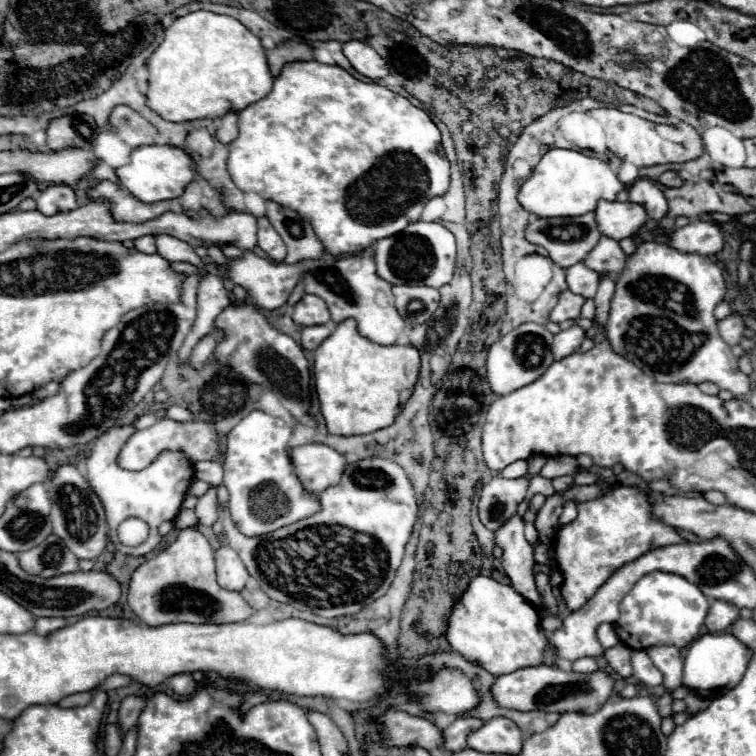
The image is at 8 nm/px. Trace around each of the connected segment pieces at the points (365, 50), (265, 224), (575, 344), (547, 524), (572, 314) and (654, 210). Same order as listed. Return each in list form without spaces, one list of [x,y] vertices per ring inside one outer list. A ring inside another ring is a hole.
[[[352,40],[352,42],[342,44],[342,50],[344,50],[344,56],[350,60],[350,64],[366,78],[380,80],[390,74],[390,68],[384,62],[384,58],[368,44]]]
[[[258,218],[258,246],[276,262],[282,262],[286,256],[286,246],[268,218]]]
[[[572,326],[568,330],[562,330],[554,336],[554,344],[552,344],[552,352],[556,360],[562,360],[574,352],[580,350],[580,344],[584,340],[584,330],[580,326]]]
[[[554,492],[552,496],[546,498],[544,506],[540,508],[538,516],[536,516],[536,530],[540,532],[540,542],[544,544],[550,544],[552,542],[552,536],[556,534],[558,530],[558,518],[562,514],[562,506],[564,506],[564,496],[562,492]]]
[[[564,290],[558,298],[558,304],[554,306],[554,310],[550,312],[548,320],[550,322],[564,322],[568,318],[578,318],[580,316],[580,308],[584,304],[584,298],[578,294],[572,294],[570,290]]]
[[[636,180],[628,190],[628,200],[640,204],[652,220],[660,220],[668,212],[668,202],[662,190],[650,180]]]

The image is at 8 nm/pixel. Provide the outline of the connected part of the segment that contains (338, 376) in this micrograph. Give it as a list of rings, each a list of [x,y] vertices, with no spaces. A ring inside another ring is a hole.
[[[344,320],[314,352],[314,386],[326,428],[336,436],[356,436],[386,428],[412,396],[420,352],[414,346],[380,346],[362,338],[354,320]]]

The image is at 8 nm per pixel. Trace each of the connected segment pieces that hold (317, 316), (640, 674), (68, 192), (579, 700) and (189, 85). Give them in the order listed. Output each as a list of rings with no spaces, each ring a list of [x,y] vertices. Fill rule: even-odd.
[[[304,294],[300,302],[294,304],[292,320],[300,326],[314,326],[314,324],[328,324],[330,322],[330,312],[326,304],[312,294]]]
[[[634,650],[632,652],[632,668],[634,668],[634,678],[640,680],[646,686],[658,686],[662,684],[662,674],[660,670],[650,662],[648,654],[644,650]]]
[[[64,184],[46,186],[36,202],[38,202],[38,210],[46,216],[54,216],[58,212],[70,212],[78,206],[74,190]]]
[[[530,666],[530,668],[520,668],[516,672],[498,676],[492,694],[496,702],[504,708],[512,710],[542,710],[542,712],[584,712],[584,714],[594,714],[614,692],[614,678],[606,674],[604,670],[596,670],[592,674],[582,674],[582,672],[566,672],[558,666]]]
[[[206,10],[174,18],[174,22],[168,28],[164,28],[164,38],[160,46],[150,54],[146,66],[148,66],[146,104],[168,122],[220,118],[230,110],[240,112],[248,104],[264,98],[272,90],[274,82],[260,40],[254,38],[254,34],[250,34],[250,30],[242,26],[242,22],[238,22],[236,18]]]

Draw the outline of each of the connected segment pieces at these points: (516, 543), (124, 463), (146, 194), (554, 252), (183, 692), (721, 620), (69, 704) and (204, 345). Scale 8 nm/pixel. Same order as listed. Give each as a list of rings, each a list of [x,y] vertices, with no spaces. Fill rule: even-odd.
[[[514,516],[510,518],[510,522],[502,524],[494,532],[494,542],[504,550],[502,568],[512,580],[514,590],[518,590],[534,606],[540,606],[540,596],[534,584],[534,572],[532,572],[534,554],[532,554],[532,546],[524,538],[522,518]]]
[[[164,418],[152,424],[150,428],[136,430],[122,446],[118,464],[126,470],[142,470],[148,464],[152,464],[154,458],[158,458],[158,454],[166,450],[178,450],[186,454],[190,462],[200,462],[200,460],[214,460],[222,452],[222,444],[220,444],[220,434],[216,432],[212,422],[176,422]]]
[[[138,146],[130,154],[130,162],[116,168],[120,184],[142,202],[160,202],[178,198],[184,188],[194,180],[194,162],[188,154],[174,146]]]
[[[592,212],[582,214],[582,216],[574,216],[574,218],[538,218],[538,216],[532,216],[528,226],[526,226],[524,236],[528,242],[546,248],[548,256],[554,260],[554,264],[558,264],[562,268],[568,268],[576,262],[582,262],[586,258],[586,254],[602,238]]]
[[[180,674],[180,676],[170,676],[168,678],[168,686],[180,694],[180,696],[190,696],[196,692],[196,682],[190,674]]]
[[[714,600],[710,604],[710,610],[708,610],[708,616],[706,616],[704,624],[706,624],[708,632],[724,632],[738,618],[738,612],[740,612],[738,606],[734,606],[732,602]]]
[[[90,692],[70,694],[70,696],[62,698],[62,700],[58,702],[58,706],[62,706],[62,708],[76,708],[76,706],[86,706],[90,700],[92,700],[92,694],[90,694]]]
[[[214,330],[210,336],[202,338],[202,340],[194,346],[194,350],[192,350],[192,354],[190,354],[190,366],[194,366],[194,370],[202,368],[202,366],[208,362],[208,358],[210,358],[212,352],[214,352],[214,344],[216,344],[220,338],[222,338],[222,334]]]

